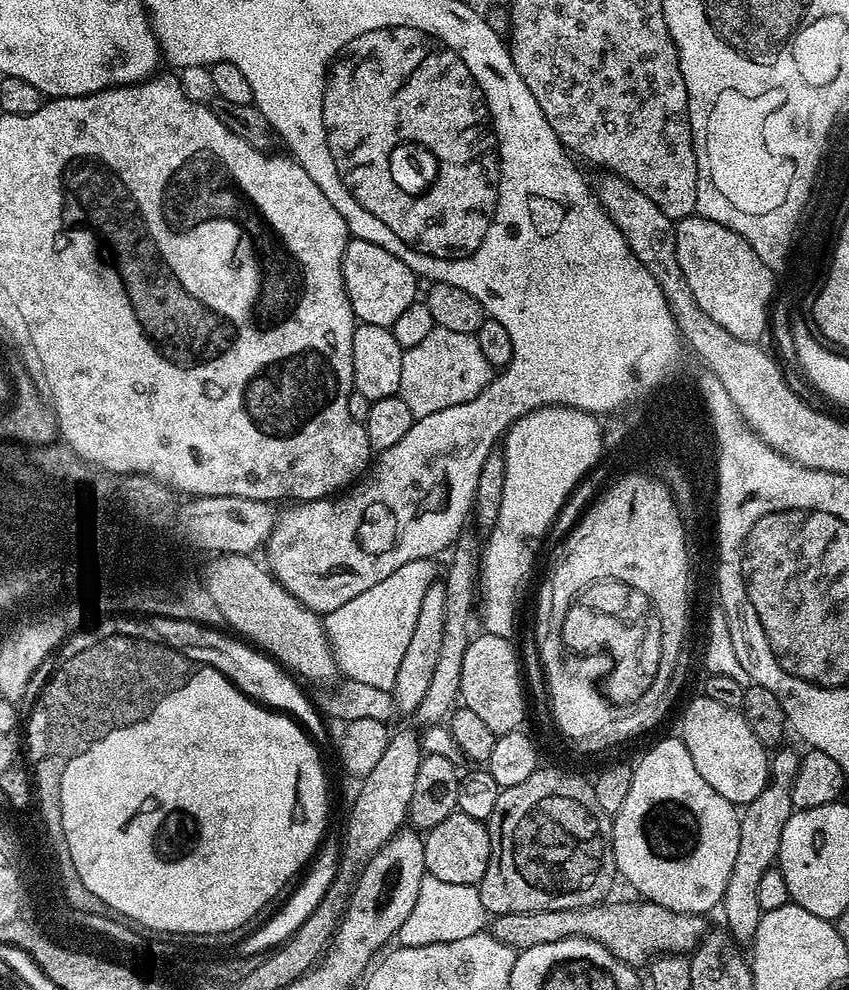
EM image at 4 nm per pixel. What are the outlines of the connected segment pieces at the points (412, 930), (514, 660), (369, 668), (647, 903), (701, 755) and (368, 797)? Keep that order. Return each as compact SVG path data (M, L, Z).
M424 875L418 890L418 902L410 910L410 918L400 928L398 940L403 947L426 946L442 942L458 942L458 938L470 938L485 927L486 913L482 906L479 887L470 884L442 882L442 878Z
M482 632L468 643L466 655L462 664L462 682L460 686L461 703L478 715L491 732L497 736L504 736L506 733L517 731L523 724L526 714L526 698L522 686L522 676L518 658L514 652L512 643L507 637L490 635Z
M432 558L406 562L406 566L398 566L390 578L382 578L382 582L370 586L370 590L362 590L358 598L342 602L338 610L323 617L324 630L332 645L332 656L336 660L337 669L347 679L391 690L406 646L413 637L422 598L437 579L436 563Z
M632 898L636 900L620 900L617 904L601 902L591 904L589 908L571 908L570 910L538 910L537 912L511 912L502 914L493 919L490 934L498 942L517 950L542 946L546 942L558 942L571 936L585 936L588 940L598 942L610 950L610 954L617 961L620 959L624 964L644 964L656 959L657 956L684 956L691 954L699 948L704 941L710 925L707 924L705 917L699 912L675 912L666 906L658 906L650 900L643 898Z
M697 694L692 701L684 708L684 717L680 720L679 739L684 741L686 750L690 750L690 758L694 758L694 766L698 766L698 774L722 794L732 804L743 806L754 802L758 794L767 786L770 779L770 756L766 751L764 744L754 738L754 730L746 722L743 711L724 706L719 702L714 702L703 694Z
M410 730L393 733L387 748L372 772L361 779L360 790L346 818L346 838L342 848L348 852L368 852L368 861L405 825L414 794L419 766L423 762L422 742Z

